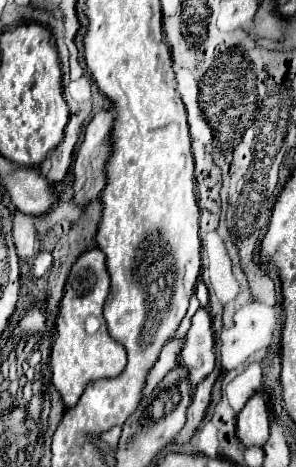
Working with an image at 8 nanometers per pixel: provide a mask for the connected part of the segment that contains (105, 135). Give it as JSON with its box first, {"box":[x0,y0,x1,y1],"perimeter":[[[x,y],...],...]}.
{"box":[74,111,114,205],"perimeter":[[[100,111],[94,115],[94,119],[86,127],[84,141],[80,149],[76,151],[74,159],[74,203],[86,205],[94,197],[100,195],[100,191],[106,185],[104,165],[108,159],[108,139],[112,131],[114,113],[112,111]]]}

